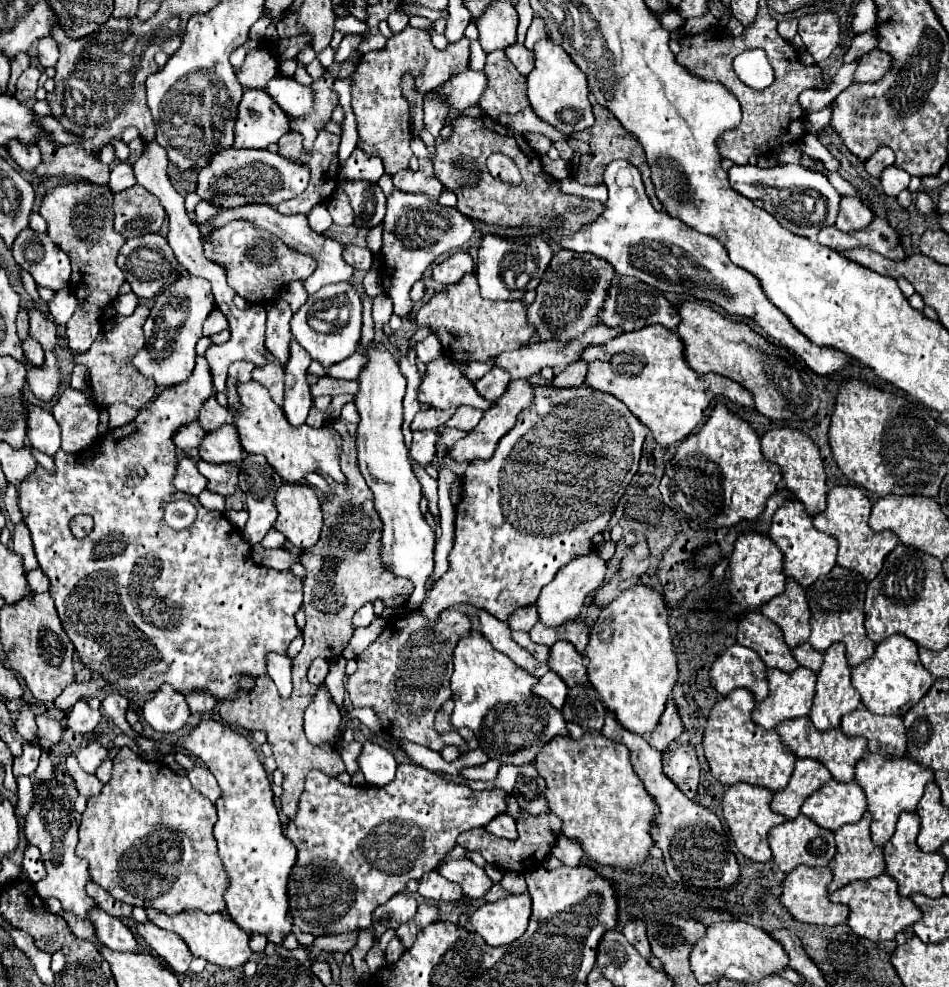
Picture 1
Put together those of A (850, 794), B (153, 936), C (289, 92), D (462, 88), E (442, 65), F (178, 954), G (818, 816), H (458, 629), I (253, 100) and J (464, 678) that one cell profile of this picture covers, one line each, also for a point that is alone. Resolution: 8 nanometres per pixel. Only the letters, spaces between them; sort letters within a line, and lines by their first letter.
A G
B F
C
D
E
H
I
J

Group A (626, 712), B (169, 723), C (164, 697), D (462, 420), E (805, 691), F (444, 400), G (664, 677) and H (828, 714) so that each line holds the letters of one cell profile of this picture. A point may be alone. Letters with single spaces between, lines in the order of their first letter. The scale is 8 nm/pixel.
A G
B C
D
E
F
H

